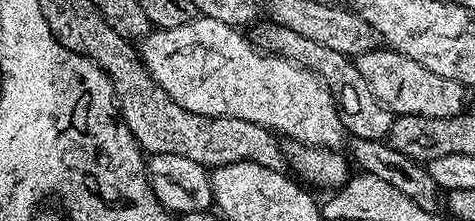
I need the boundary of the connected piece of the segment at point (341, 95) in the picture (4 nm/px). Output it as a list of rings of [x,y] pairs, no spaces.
[[[270,19],[264,21],[264,25],[255,23],[250,26],[249,40],[255,48],[263,53],[270,53],[273,57],[294,61],[296,65],[309,70],[313,76],[319,78],[331,93],[331,99],[339,112],[343,128],[350,136],[377,141],[386,138],[388,131],[391,130],[393,114],[379,102],[373,91],[369,91],[369,83],[365,83],[365,78],[361,76],[361,71],[357,71],[352,58],[341,51],[333,51],[322,43],[313,43],[313,39],[305,39],[305,35],[297,35],[297,31],[278,25],[276,21]]]

